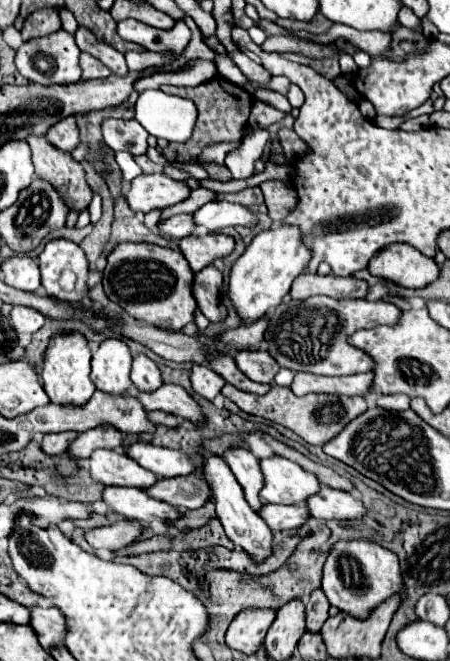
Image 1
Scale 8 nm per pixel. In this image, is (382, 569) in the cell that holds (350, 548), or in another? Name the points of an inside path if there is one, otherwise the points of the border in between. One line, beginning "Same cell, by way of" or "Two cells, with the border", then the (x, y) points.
Same cell, by way of (371, 566)

